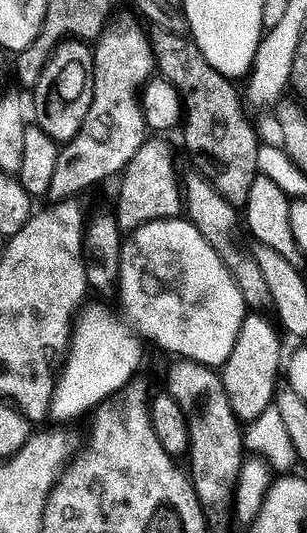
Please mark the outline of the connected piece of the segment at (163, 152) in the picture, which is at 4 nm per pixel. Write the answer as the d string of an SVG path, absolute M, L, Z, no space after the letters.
M153 137L144 143L139 153L121 175L119 187L119 211L114 212L119 230L130 233L150 223L178 219L184 214L184 190L177 177L172 149L161 139Z

